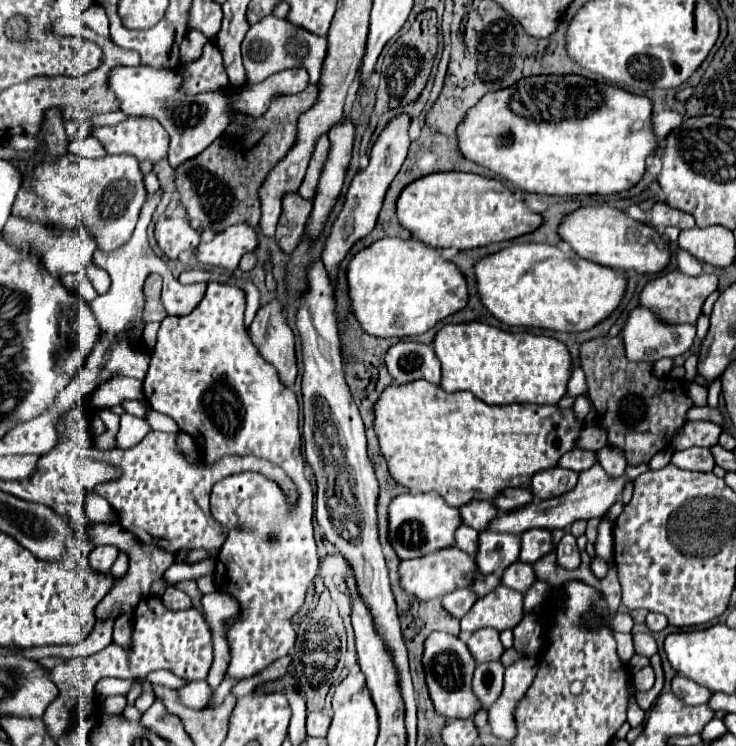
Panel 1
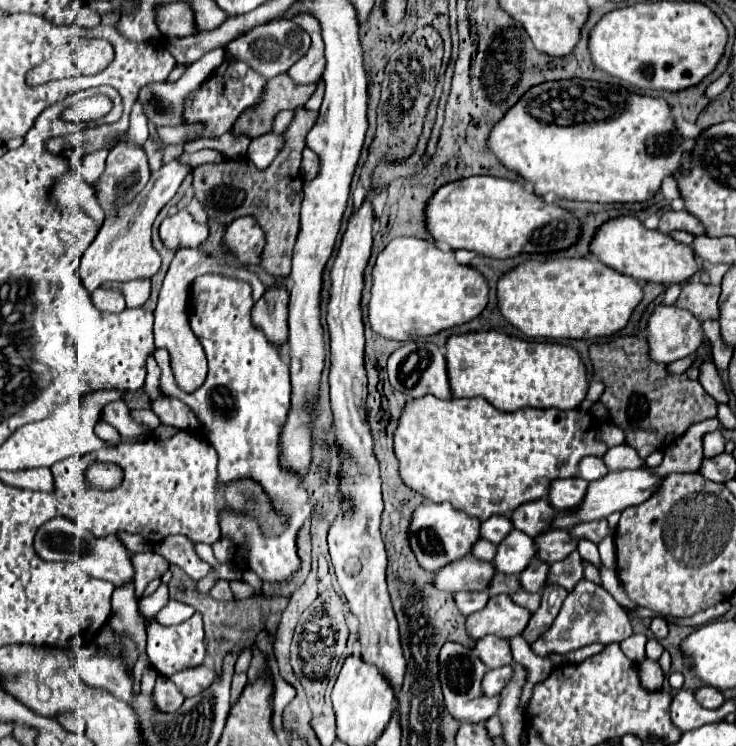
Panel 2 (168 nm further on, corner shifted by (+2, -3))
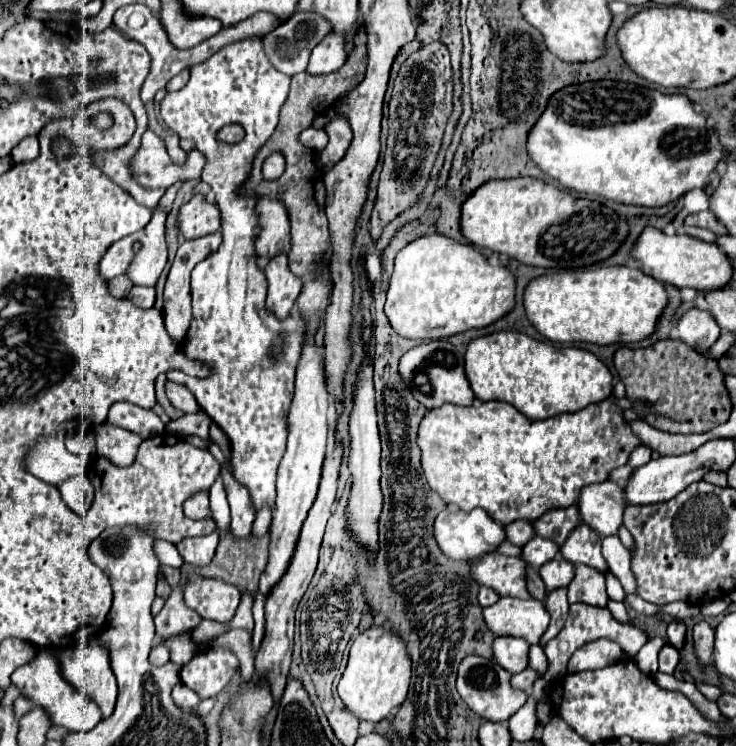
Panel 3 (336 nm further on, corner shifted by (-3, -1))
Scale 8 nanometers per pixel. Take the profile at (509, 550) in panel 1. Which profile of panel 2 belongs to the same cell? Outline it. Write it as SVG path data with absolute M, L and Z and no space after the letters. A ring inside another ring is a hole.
M512 530L502 544L498 546L494 564L498 572L504 574L520 574L528 562L536 556L536 544L530 536L526 536L524 532Z

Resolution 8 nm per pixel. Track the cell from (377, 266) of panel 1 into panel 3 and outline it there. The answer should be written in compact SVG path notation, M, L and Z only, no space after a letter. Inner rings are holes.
M421 236L395 256L385 316L391 328L413 340L447 338L469 328L483 328L515 304L515 278L503 266L491 266L471 246L445 236Z

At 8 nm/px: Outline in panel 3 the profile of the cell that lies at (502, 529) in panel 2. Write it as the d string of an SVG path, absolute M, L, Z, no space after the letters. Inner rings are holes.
M517 520L517 522L511 522L505 526L505 534L507 534L507 540L511 544L517 544L517 546L523 546L535 532L533 532L533 526L525 520Z

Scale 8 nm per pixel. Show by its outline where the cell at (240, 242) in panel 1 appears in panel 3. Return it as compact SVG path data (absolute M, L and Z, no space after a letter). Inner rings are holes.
M259 200L255 206L259 220L259 234L255 240L255 250L259 258L275 258L289 252L289 218L285 208L277 200Z

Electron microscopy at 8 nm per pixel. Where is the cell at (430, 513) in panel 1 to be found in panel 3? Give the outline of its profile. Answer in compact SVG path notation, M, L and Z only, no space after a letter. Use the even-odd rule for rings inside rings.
M481 508L471 512L441 510L435 518L433 534L441 552L451 560L475 560L487 552L493 552L505 540L503 526L497 524L493 518L489 518L489 514L485 514L485 510Z

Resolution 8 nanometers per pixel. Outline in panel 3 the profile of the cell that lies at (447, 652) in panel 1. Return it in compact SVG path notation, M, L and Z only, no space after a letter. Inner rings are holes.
M471 654L471 656L465 656L459 664L457 692L461 700L483 720L491 720L491 722L509 720L527 702L527 694L521 690L513 690L509 686L509 678L511 674L505 668L501 668L495 660L487 660L483 656Z

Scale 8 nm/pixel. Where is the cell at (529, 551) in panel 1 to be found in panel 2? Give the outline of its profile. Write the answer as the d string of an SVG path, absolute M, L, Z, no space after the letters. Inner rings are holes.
M552 528L546 534L540 534L538 538L534 538L534 542L538 548L538 558L548 564L564 560L578 548L578 540L572 538L568 530L556 530L556 528Z

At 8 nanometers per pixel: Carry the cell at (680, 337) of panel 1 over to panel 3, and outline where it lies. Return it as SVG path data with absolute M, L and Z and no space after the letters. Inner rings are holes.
M689 308L677 322L679 340L691 348L709 348L719 338L719 326L713 316L699 308Z

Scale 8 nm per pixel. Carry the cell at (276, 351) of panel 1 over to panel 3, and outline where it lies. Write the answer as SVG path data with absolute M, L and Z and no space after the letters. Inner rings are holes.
M281 254L279 258L271 258L265 264L265 276L269 282L267 290L267 308L277 316L277 318L287 318L293 310L293 304L301 292L303 280L297 278L289 266L287 266L287 256Z

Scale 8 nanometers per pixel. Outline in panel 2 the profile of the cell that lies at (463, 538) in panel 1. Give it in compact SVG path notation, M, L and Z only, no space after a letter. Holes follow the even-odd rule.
M482 538L482 540L476 542L472 554L474 554L476 558L480 558L480 560L488 560L488 562L492 562L492 556L496 554L496 546L494 546L492 542L488 542L488 540Z

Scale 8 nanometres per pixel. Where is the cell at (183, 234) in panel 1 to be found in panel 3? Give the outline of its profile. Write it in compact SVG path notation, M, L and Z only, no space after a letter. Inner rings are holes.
M193 196L187 204L181 206L177 214L177 228L185 240L201 238L217 232L221 226L221 216L215 204L205 202L203 196Z

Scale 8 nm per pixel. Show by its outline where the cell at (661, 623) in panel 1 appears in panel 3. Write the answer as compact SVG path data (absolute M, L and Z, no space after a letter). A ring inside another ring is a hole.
M673 620L667 626L667 638L675 648L681 648L685 642L685 624L681 620Z

